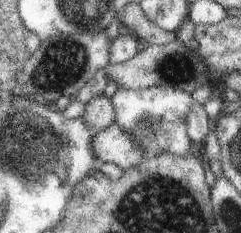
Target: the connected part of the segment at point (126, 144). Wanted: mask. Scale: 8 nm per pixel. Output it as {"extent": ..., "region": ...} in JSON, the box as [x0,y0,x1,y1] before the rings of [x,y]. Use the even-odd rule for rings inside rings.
{"extent":[91,122,145,170],"region":[[[113,122],[93,134],[91,151],[94,170],[105,162],[113,163],[124,170],[139,163],[145,156],[145,151],[139,149],[129,134],[123,133],[123,129]]]}

